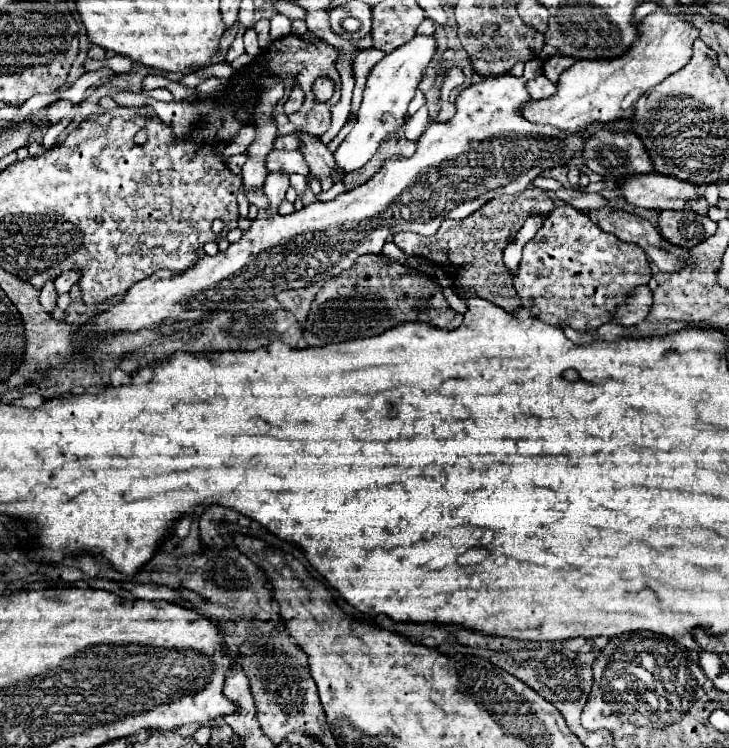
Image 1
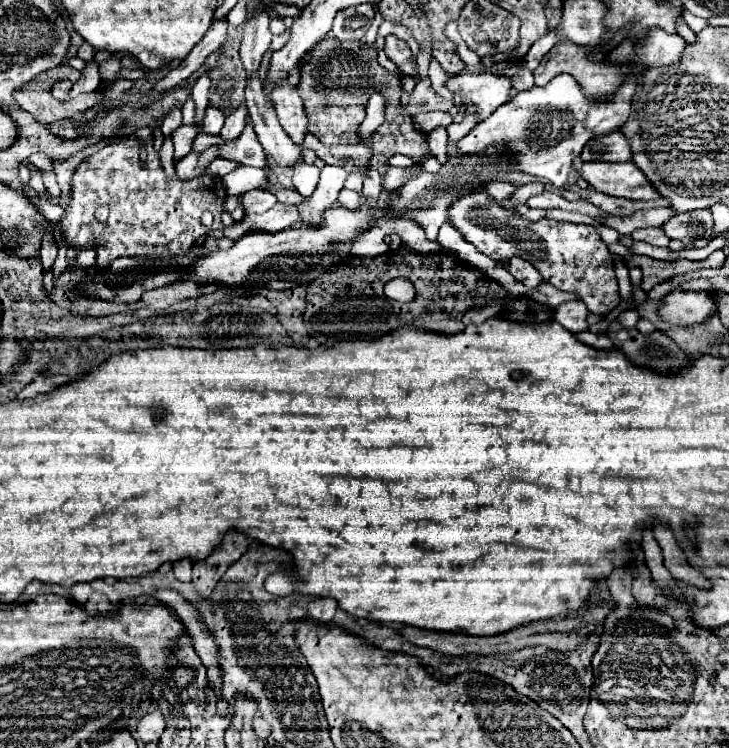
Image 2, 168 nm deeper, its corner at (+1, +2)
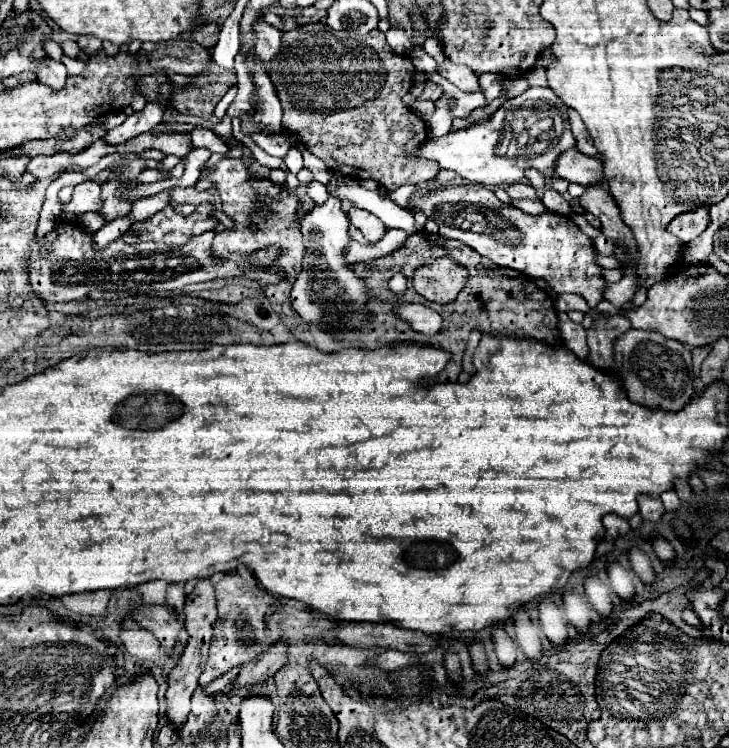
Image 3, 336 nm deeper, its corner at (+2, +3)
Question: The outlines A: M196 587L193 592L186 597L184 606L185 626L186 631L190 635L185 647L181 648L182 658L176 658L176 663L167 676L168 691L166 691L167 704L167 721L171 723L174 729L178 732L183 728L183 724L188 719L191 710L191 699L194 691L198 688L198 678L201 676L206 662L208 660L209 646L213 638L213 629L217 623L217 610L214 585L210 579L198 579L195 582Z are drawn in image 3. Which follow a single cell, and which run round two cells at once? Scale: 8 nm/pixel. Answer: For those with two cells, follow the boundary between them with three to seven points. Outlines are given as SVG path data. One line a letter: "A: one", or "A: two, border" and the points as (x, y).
A: one

